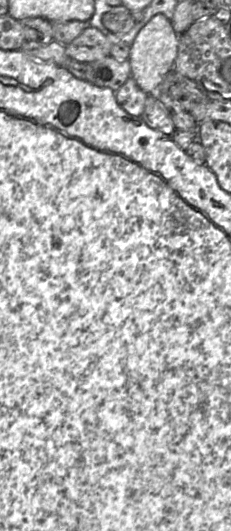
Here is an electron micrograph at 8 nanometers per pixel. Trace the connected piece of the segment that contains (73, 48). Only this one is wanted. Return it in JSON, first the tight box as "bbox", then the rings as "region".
{"bbox":[65,27,112,62],"region":[[[94,27],[85,28],[69,44],[65,45],[67,55],[78,62],[92,62],[110,55],[112,43]]]}

